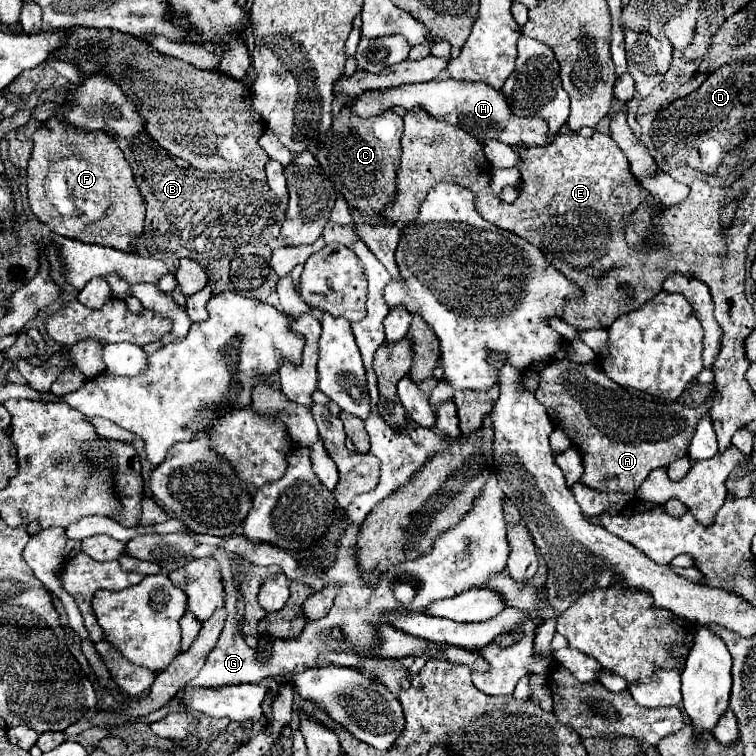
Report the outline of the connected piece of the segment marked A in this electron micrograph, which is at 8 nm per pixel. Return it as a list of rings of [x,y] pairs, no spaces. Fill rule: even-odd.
[[[557,360],[557,362],[549,362],[541,370],[535,398],[545,406],[555,428],[561,428],[565,434],[569,434],[571,444],[579,450],[583,468],[585,468],[581,482],[585,486],[591,486],[593,490],[605,490],[605,492],[635,494],[651,470],[667,468],[671,462],[681,458],[687,458],[689,462],[693,462],[689,458],[689,444],[701,418],[711,412],[711,398],[715,398],[715,390],[701,406],[697,406],[695,410],[689,410],[689,406],[685,408],[679,402],[649,402],[629,394],[629,390],[611,382],[611,378],[603,374],[597,362],[575,364],[575,362]]]

